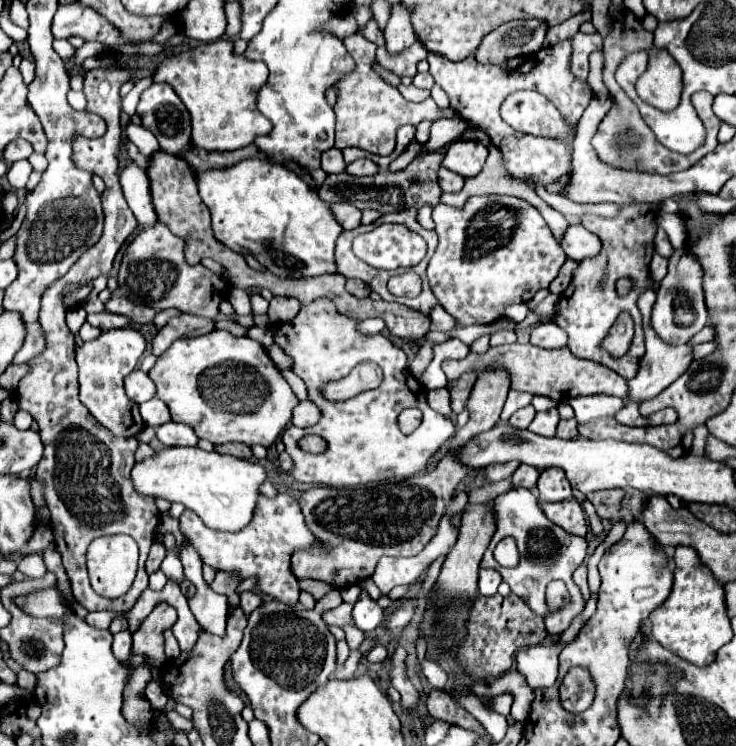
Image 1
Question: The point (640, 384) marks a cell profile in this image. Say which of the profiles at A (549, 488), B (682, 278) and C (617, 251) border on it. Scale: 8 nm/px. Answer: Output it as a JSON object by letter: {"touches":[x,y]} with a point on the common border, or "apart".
{"A":"apart","B":{"touches":[655,330]},"C":{"touches":[642,328]}}

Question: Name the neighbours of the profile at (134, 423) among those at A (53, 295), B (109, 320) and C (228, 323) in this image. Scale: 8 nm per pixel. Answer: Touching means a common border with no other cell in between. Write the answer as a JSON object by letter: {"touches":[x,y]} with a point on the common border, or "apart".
{"A":{"touches":[87,407]},"B":{"touches":[117,328]},"C":"apart"}

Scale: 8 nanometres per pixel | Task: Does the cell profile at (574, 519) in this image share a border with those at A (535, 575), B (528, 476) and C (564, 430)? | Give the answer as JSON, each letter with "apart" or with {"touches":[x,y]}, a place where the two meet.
{"A":{"touches":[557,524]},"B":"apart","C":"apart"}

